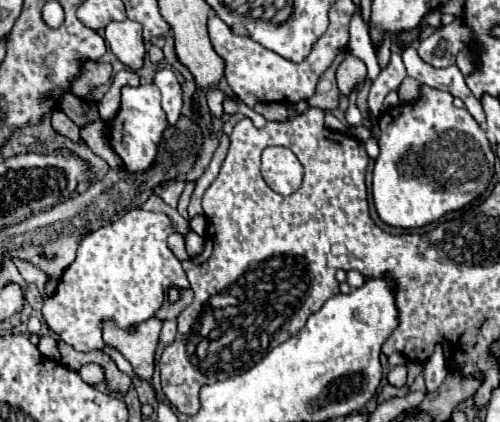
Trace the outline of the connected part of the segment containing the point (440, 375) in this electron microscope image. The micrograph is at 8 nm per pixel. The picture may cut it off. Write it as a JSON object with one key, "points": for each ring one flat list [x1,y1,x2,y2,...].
{"points":[[437,344,435,346,435,352,431,354,431,358,427,358,425,362,425,384,427,384,427,392,435,392,445,376,447,376,447,360,443,356,443,346]]}

